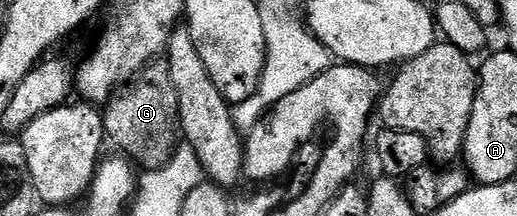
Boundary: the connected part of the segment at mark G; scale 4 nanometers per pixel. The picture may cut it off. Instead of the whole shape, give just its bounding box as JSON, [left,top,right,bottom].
[103,60,179,171]

